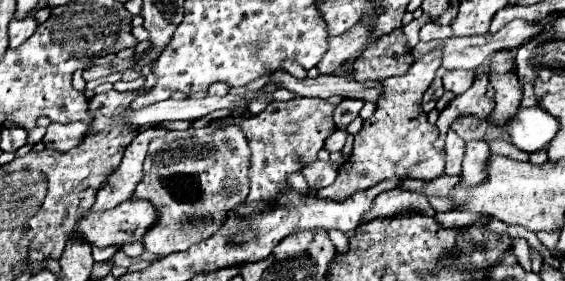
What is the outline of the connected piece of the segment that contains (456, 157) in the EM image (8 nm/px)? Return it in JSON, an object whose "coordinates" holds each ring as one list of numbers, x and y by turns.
{"coordinates":[[449,130,447,140,445,140,445,156,447,156,445,174,459,174,461,172,463,152,465,152,465,142,453,130]]}

